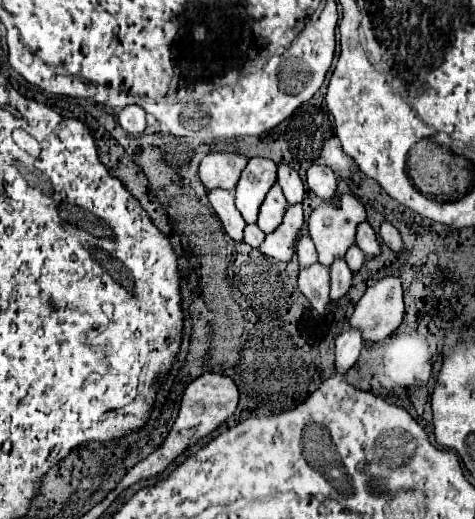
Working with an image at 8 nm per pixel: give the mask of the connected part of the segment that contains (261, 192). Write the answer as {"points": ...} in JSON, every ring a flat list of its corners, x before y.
{"points":[[254,158,244,168,238,188,234,190,236,208,240,210,246,224,256,224,258,210,268,194,268,190,276,184,278,166,266,158]]}

